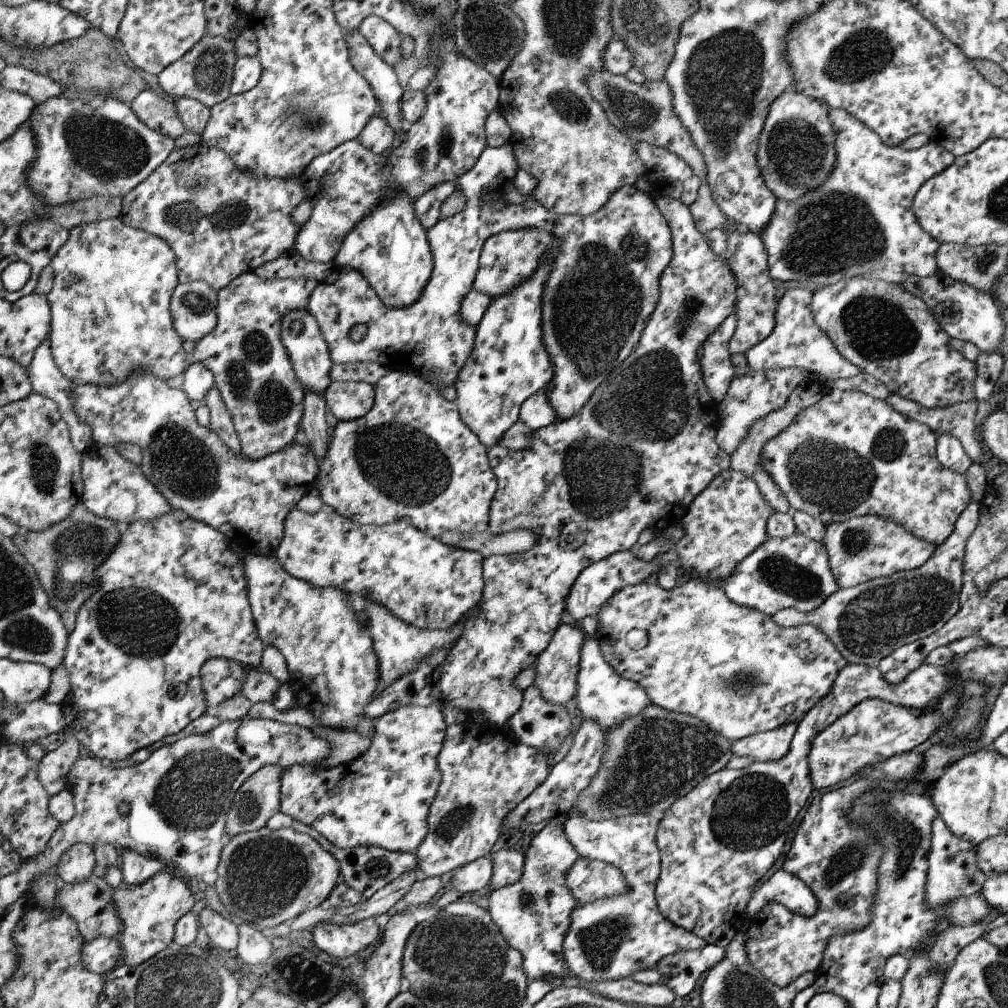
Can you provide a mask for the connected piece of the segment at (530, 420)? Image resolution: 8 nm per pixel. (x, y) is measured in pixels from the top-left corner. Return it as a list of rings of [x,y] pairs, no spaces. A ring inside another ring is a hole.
[[[542,392],[533,393],[531,397],[527,398],[520,406],[519,420],[530,428],[532,431],[543,429],[547,425],[553,424],[559,420],[556,412],[548,403],[547,395]]]

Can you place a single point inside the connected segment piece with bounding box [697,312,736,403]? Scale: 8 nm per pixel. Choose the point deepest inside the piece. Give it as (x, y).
(714, 358)

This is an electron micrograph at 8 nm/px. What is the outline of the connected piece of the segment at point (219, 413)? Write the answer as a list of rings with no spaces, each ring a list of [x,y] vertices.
[[[213,386],[203,397],[203,402],[210,414],[209,424],[212,430],[234,453],[240,452],[240,439],[232,423],[232,416],[228,413],[219,391]]]

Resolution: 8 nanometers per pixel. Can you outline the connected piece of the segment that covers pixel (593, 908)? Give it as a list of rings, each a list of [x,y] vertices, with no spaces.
[[[569,812],[563,823],[564,834],[577,854],[607,862],[621,871],[628,891],[590,903],[577,903],[571,912],[569,934],[564,934],[563,955],[570,975],[591,981],[629,977],[643,969],[653,969],[656,962],[677,951],[700,949],[704,939],[669,922],[658,911],[654,888],[660,871],[660,856],[655,842],[658,820],[650,815],[589,821],[579,813]]]

